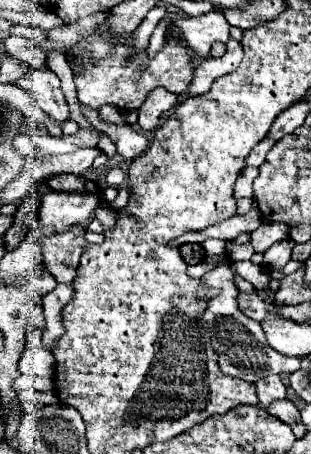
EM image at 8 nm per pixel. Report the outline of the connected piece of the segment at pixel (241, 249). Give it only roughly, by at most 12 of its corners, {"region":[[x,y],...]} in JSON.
{"region":[[228,243],[228,257],[232,261],[248,261],[254,255],[250,243]]}

